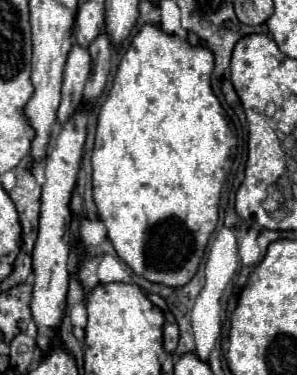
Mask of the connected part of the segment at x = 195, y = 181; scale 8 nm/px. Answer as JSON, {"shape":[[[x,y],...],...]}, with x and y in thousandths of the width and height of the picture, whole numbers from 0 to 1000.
{"shape":[[[488,61],[468,88],[448,99],[434,131],[421,136],[421,147],[407,152],[407,168],[394,179],[387,211],[380,211],[380,232],[360,253],[360,264],[347,269],[333,307],[327,307],[327,355],[320,355],[320,397],[306,413],[306,435],[313,435],[313,531],[327,547],[327,573],[340,579],[340,589],[360,605],[360,632],[374,637],[401,691],[414,691],[461,733],[488,739],[495,749],[515,755],[549,755],[569,765],[609,765],[623,760],[663,723],[684,680],[690,680],[690,659],[704,643],[704,627],[717,621],[731,584],[737,584],[737,531],[744,531],[744,504],[751,488],[778,456],[791,408],[798,408],[798,381],[791,381],[791,349],[778,339],[778,317],[758,301],[758,291],[744,285],[731,253],[710,237],[710,189],[717,189],[717,136],[690,120],[643,120],[630,99],[603,99],[603,93],[576,93],[556,88],[535,67],[515,61]]]}

